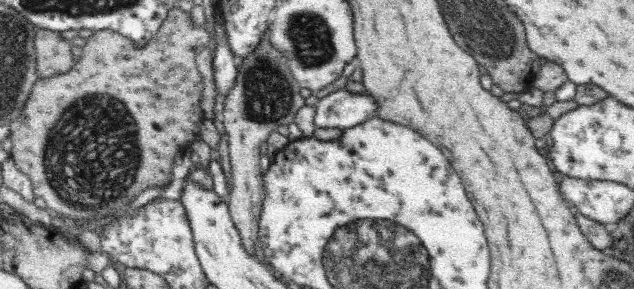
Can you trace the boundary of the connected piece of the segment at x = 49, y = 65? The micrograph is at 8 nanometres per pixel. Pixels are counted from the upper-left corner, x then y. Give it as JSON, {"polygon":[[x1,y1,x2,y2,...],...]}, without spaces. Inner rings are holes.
{"polygon":[[37,30,38,71,41,78,51,78,70,72,77,59,73,58,73,44,59,32]]}

